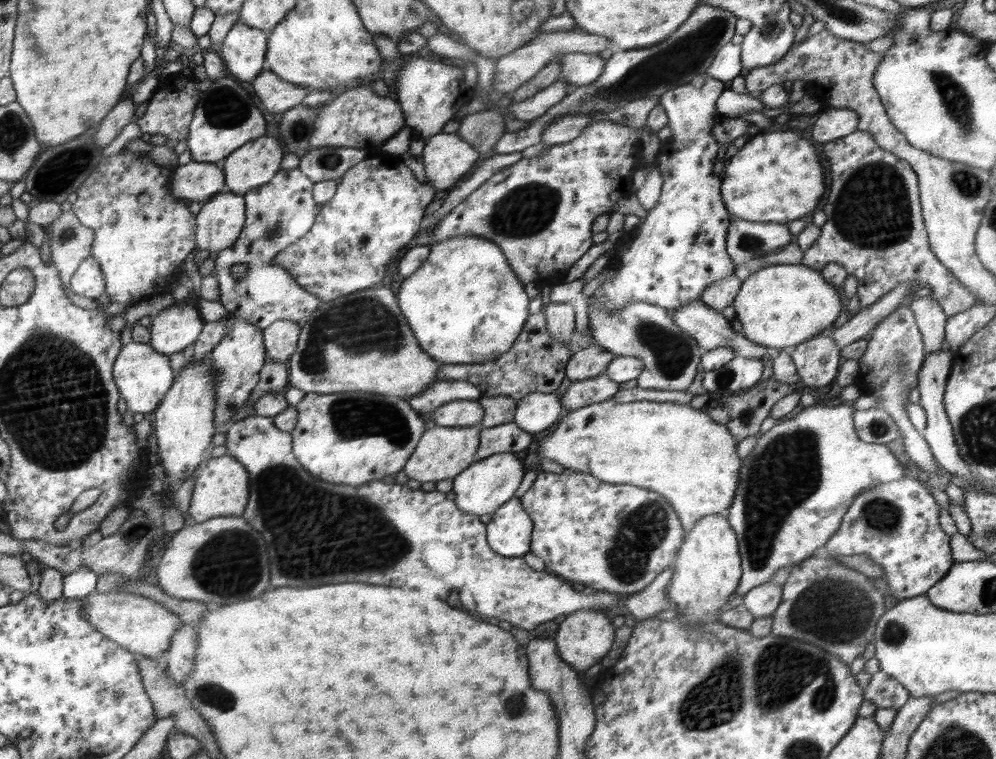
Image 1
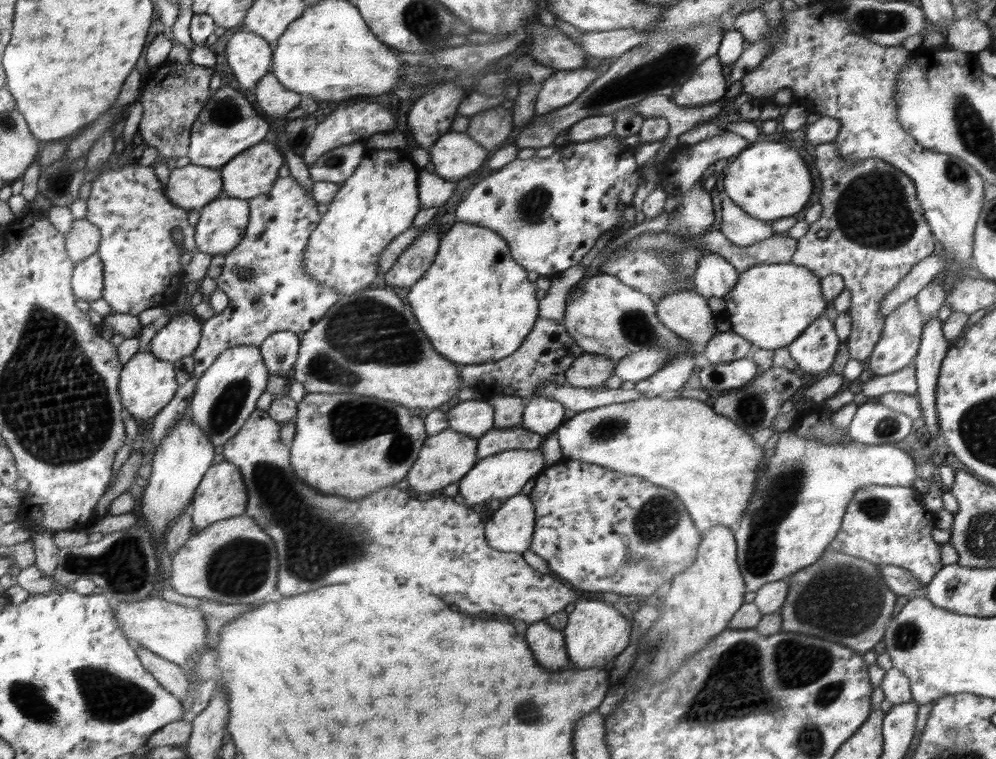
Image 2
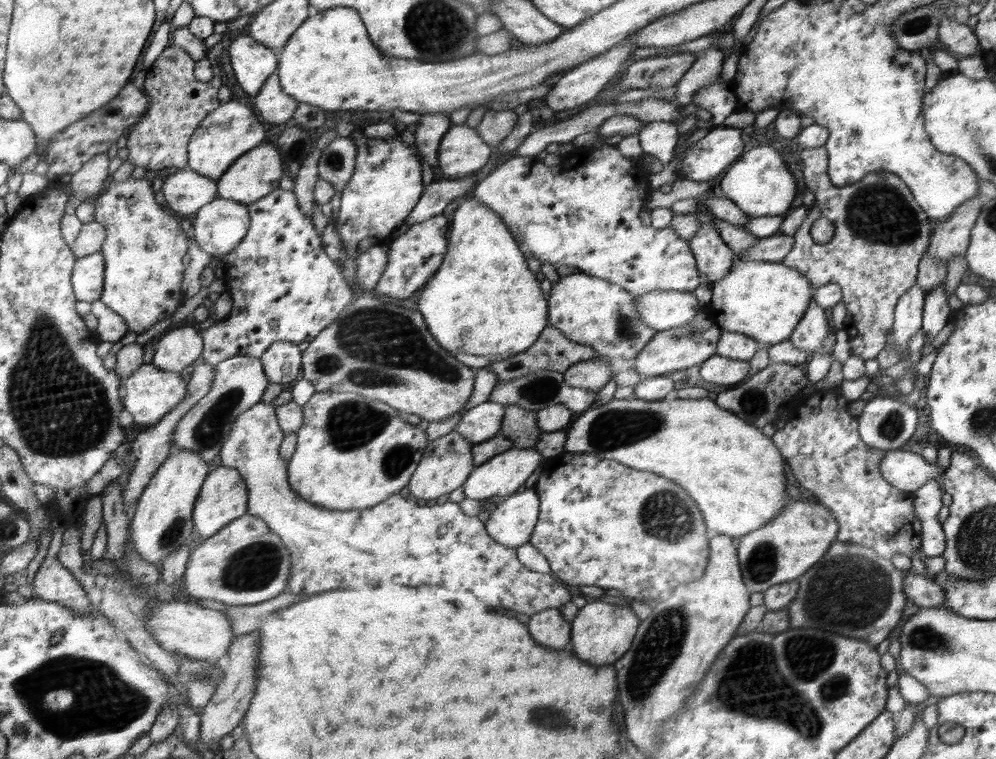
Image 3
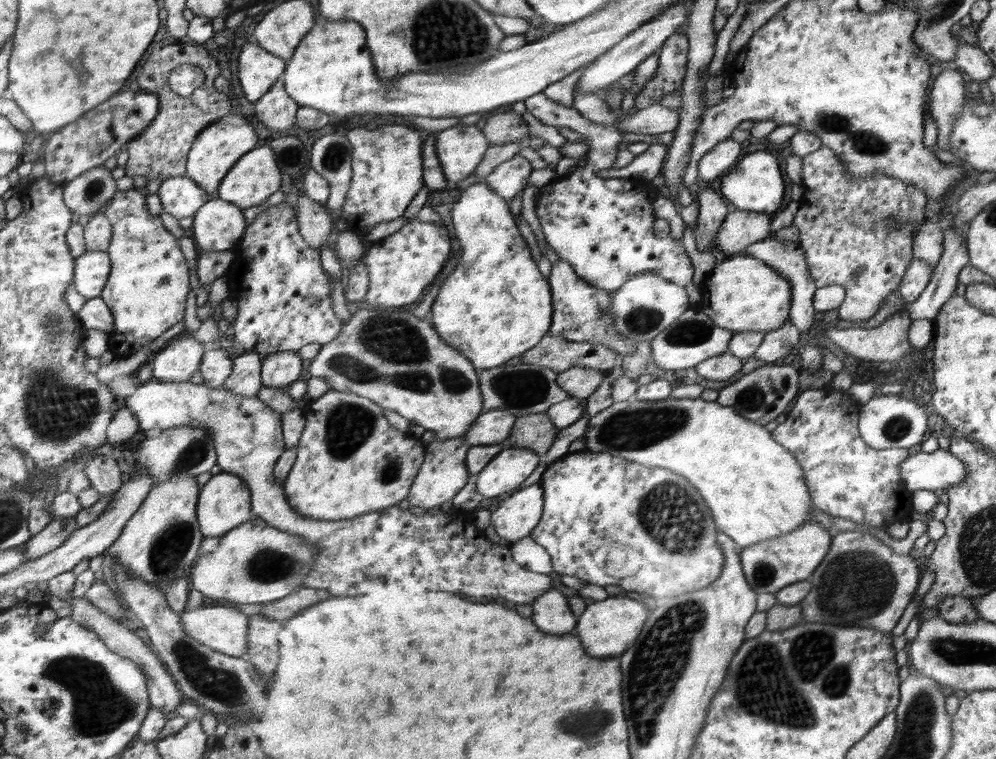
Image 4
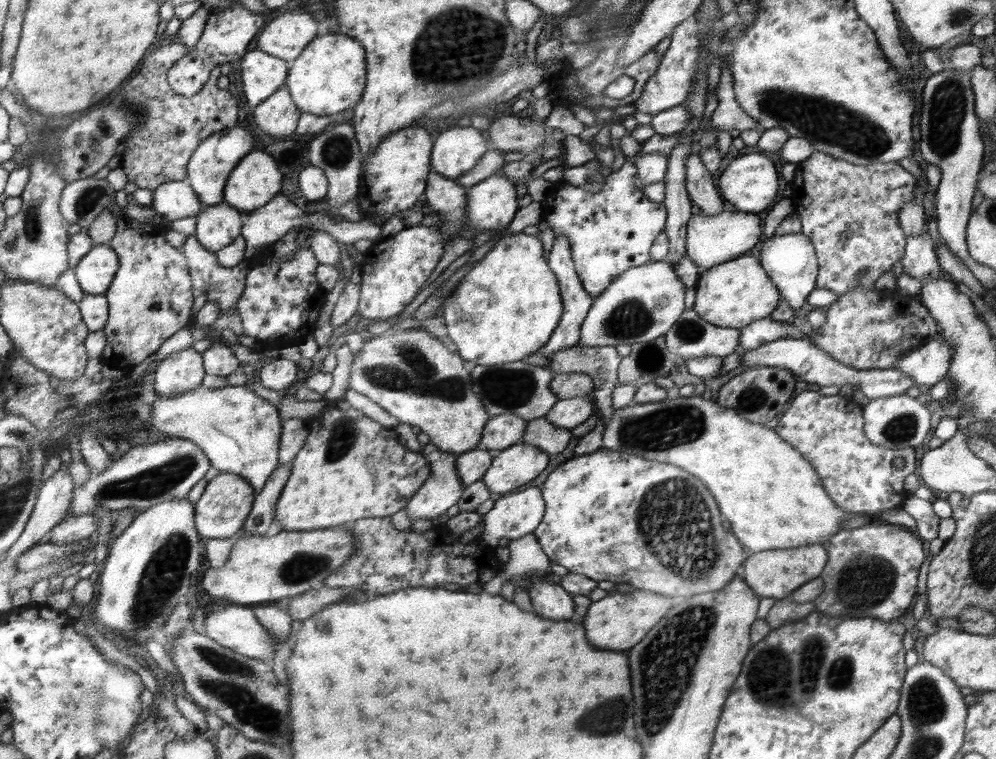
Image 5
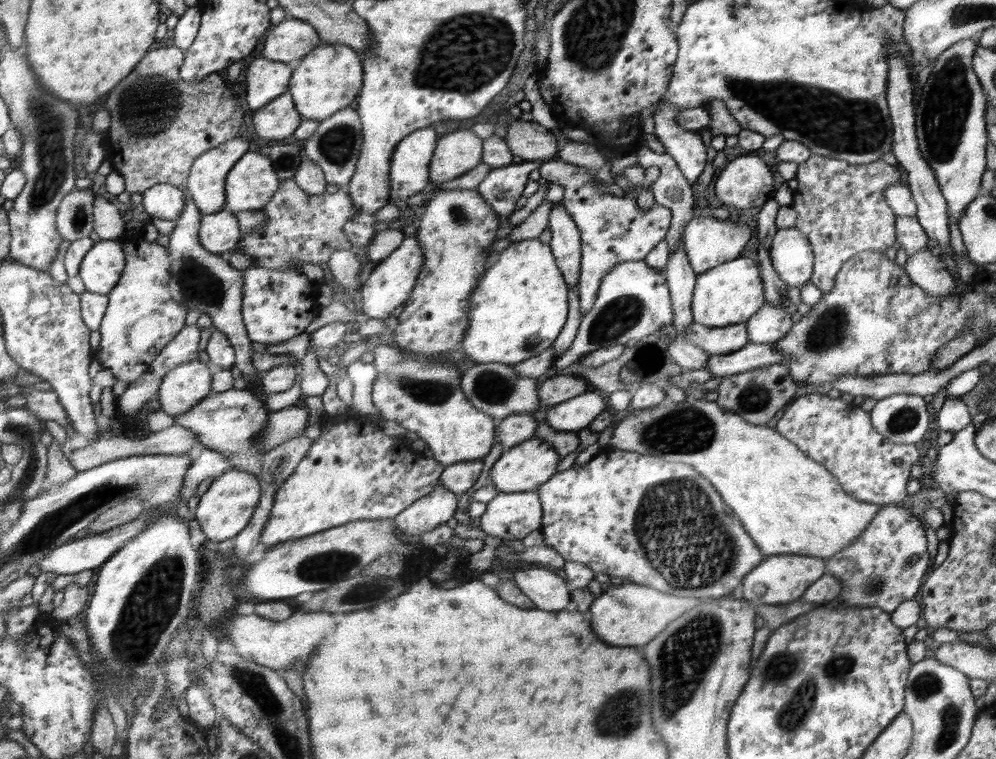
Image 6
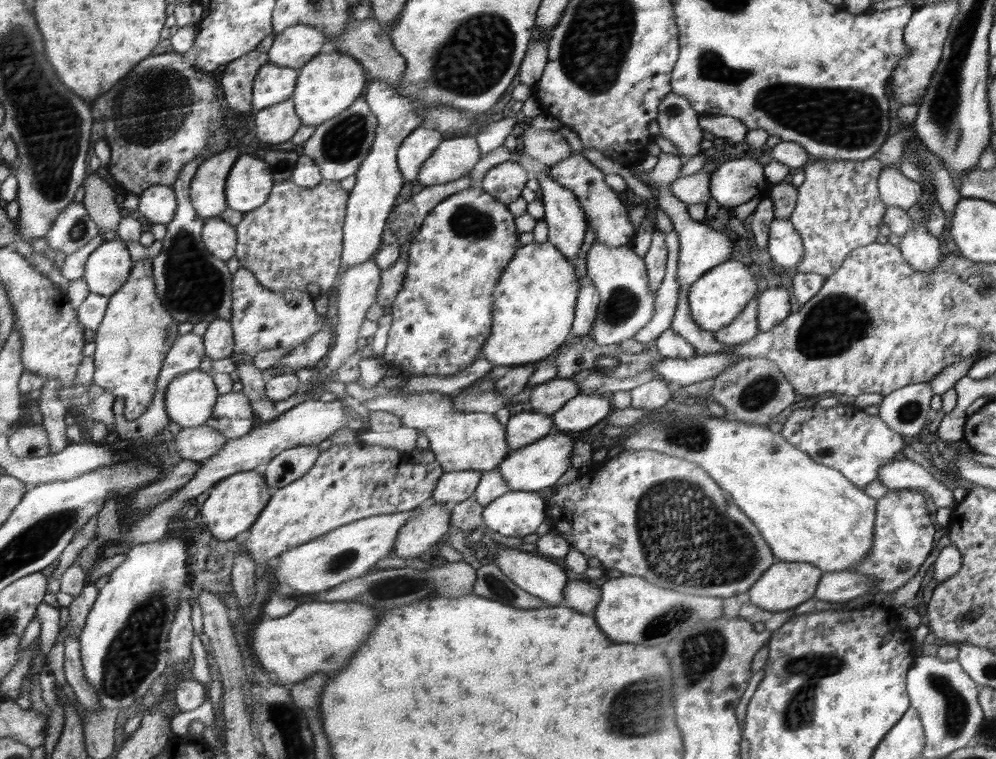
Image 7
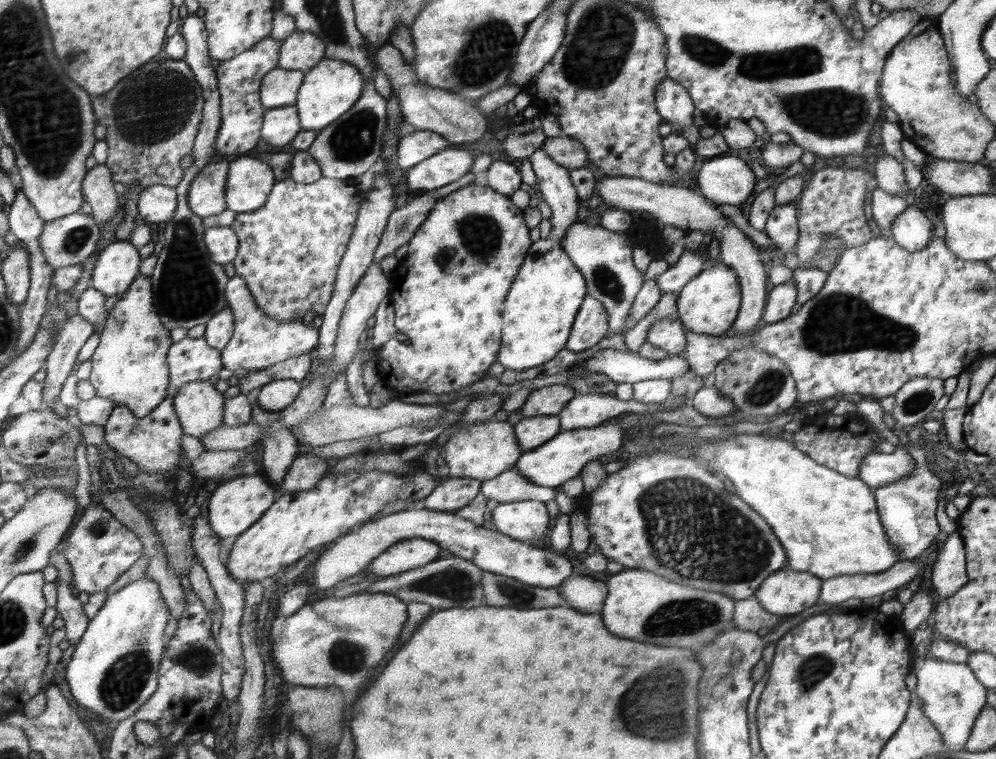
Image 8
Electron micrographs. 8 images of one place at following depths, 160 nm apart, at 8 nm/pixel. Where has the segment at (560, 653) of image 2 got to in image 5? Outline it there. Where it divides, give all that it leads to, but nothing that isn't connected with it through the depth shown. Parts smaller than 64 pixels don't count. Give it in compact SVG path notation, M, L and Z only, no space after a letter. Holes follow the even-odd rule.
M538 579L528 592L536 614L552 620L572 618L572 598L560 585Z

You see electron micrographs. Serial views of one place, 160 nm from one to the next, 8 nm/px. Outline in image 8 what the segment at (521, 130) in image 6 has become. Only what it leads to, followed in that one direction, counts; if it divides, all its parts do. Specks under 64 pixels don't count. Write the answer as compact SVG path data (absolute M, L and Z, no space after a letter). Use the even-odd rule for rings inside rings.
M561 134L556 137L547 137L540 150L544 150L556 163L568 166L569 169L586 167L590 162L586 148L571 136Z

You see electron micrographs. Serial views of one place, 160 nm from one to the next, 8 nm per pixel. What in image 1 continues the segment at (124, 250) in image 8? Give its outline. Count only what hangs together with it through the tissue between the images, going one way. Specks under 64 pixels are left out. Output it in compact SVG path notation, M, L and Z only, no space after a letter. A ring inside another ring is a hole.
M92 256L76 271L70 285L74 292L91 299L107 299L107 275L100 261Z

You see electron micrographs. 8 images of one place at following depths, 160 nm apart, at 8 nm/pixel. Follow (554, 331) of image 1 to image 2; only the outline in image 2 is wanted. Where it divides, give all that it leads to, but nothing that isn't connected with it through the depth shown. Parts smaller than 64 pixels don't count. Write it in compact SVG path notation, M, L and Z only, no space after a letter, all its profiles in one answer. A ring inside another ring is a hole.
M578 263L564 270L562 274L550 277L552 286L546 296L540 300L540 318L561 322L570 289L579 282L580 277L586 274L586 271L587 269Z

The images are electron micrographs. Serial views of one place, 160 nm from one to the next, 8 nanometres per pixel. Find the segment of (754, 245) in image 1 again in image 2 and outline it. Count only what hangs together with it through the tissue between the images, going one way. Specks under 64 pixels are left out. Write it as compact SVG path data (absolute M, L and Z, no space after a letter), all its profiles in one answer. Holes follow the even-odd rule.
M727 196L719 200L721 222L718 230L739 247L747 247L776 234L782 235L800 218L782 217L776 221L763 221L750 216Z

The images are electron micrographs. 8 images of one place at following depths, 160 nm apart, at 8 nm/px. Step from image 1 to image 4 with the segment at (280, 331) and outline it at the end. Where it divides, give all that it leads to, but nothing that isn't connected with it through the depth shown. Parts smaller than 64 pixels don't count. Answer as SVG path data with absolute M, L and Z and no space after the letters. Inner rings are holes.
M285 350L266 355L262 366L262 381L267 387L285 387L298 380L302 372L302 358L296 351Z

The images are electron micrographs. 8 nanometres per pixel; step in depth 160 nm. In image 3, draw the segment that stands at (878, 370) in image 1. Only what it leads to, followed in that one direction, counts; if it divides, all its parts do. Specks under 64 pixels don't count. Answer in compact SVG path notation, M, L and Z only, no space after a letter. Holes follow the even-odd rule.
M917 283L899 298L895 306L893 342L885 345L876 357L880 368L886 369L905 359L902 352L909 348L910 338L922 328L925 298L923 288Z

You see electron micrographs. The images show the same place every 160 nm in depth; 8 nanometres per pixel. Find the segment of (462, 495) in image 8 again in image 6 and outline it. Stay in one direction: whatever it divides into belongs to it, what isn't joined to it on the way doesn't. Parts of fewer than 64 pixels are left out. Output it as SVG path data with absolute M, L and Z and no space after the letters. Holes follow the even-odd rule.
M483 460L466 461L447 466L443 470L439 485L448 488L454 494L470 492L484 470Z

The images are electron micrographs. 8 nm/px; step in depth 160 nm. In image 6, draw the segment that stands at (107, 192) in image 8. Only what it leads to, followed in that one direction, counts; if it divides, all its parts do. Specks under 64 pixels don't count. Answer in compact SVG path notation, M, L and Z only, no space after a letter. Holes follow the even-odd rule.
M98 195L95 202L95 232L98 240L119 240L130 227L124 215L110 200Z

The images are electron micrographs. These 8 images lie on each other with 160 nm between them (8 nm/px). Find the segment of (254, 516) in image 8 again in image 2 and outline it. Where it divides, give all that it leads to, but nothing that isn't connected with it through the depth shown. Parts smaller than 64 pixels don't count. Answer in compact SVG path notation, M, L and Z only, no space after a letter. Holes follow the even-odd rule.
M224 460L214 465L203 480L203 485L196 491L195 501L192 503L194 508L193 520L196 531L208 529L216 525L216 522L226 520L226 518L235 518L244 515L246 509L246 488L240 466L236 463Z

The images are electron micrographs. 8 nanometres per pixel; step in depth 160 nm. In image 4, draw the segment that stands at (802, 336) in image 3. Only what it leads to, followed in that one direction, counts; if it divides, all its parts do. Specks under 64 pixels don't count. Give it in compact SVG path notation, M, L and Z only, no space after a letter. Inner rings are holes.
M774 237L766 238L747 246L745 250L742 250L741 254L754 256L754 258L758 258L758 260L763 260L772 270L775 270L788 280L788 283L792 285L789 319L794 323L794 326L800 333L808 332L810 325L812 325L814 314L816 313L813 307L813 298L817 289L816 286L814 286L814 279L809 273L806 264L805 252L799 245L798 240L788 242L779 241Z

